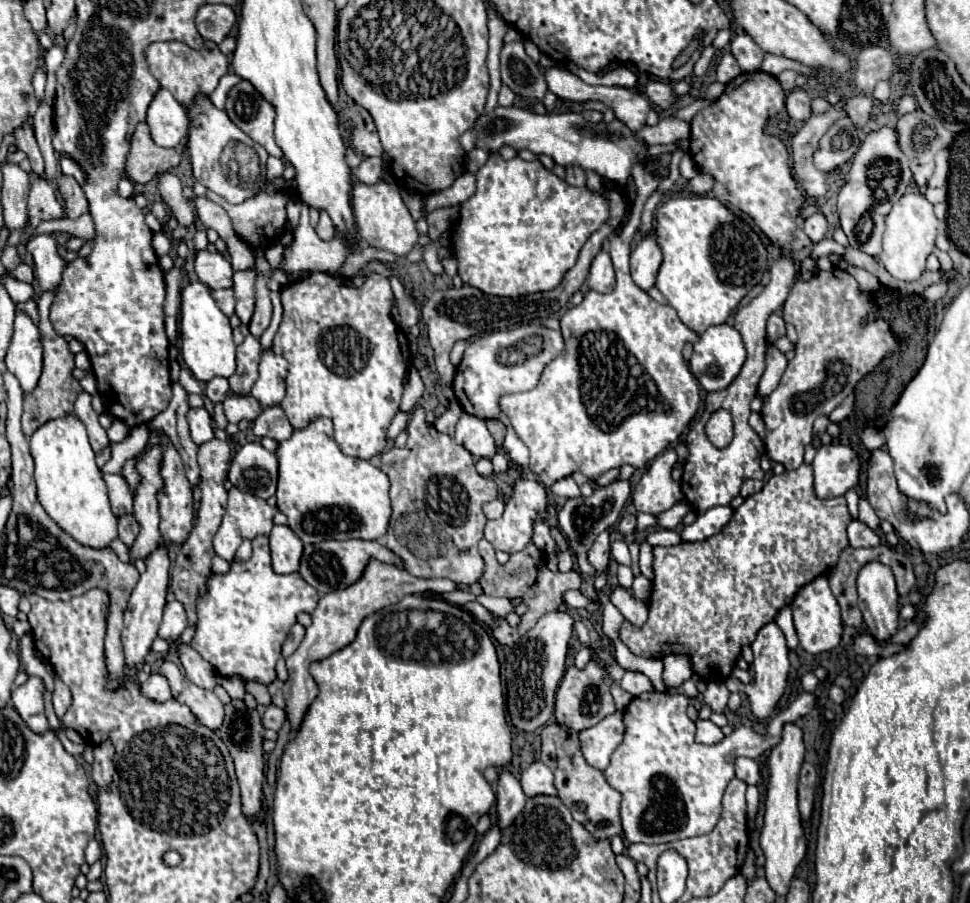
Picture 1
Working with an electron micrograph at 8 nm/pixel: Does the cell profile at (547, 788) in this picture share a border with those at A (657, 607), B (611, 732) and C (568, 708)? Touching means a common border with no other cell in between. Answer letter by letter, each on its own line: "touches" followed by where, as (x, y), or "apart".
A: apart
B: apart
C: apart

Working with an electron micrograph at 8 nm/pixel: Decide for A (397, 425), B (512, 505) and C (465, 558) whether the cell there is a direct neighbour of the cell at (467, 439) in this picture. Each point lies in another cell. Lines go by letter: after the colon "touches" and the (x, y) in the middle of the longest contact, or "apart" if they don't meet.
A: apart
B: apart
C: touches (464, 447)

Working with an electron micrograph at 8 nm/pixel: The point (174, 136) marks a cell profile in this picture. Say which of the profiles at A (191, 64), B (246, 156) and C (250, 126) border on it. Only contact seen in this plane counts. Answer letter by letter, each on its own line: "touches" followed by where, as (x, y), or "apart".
A: touches (174, 97)
B: touches (189, 122)
C: apart

